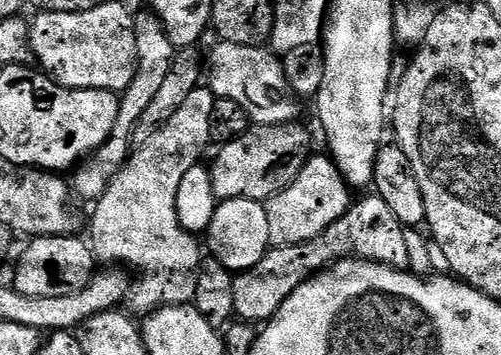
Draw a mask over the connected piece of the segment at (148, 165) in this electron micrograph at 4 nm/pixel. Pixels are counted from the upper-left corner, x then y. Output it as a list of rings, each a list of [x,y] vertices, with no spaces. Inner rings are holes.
[[[200,85],[193,90],[171,120],[131,154],[110,188],[93,204],[94,216],[88,219],[88,242],[95,260],[102,265],[135,267],[142,274],[128,296],[129,310],[135,316],[151,315],[161,307],[184,307],[193,304],[196,297],[204,247],[182,227],[176,193],[184,173],[203,160],[201,157],[211,144],[211,115],[216,99],[208,87]]]

